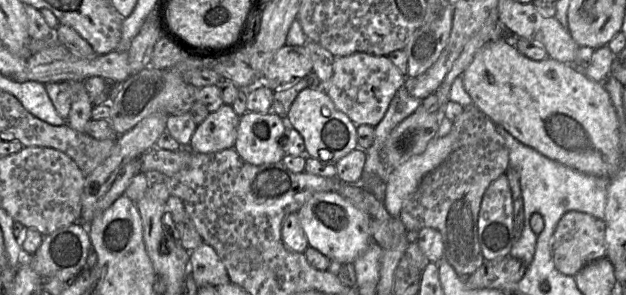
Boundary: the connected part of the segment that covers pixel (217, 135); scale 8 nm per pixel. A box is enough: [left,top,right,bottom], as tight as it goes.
[188,104,239,154]

